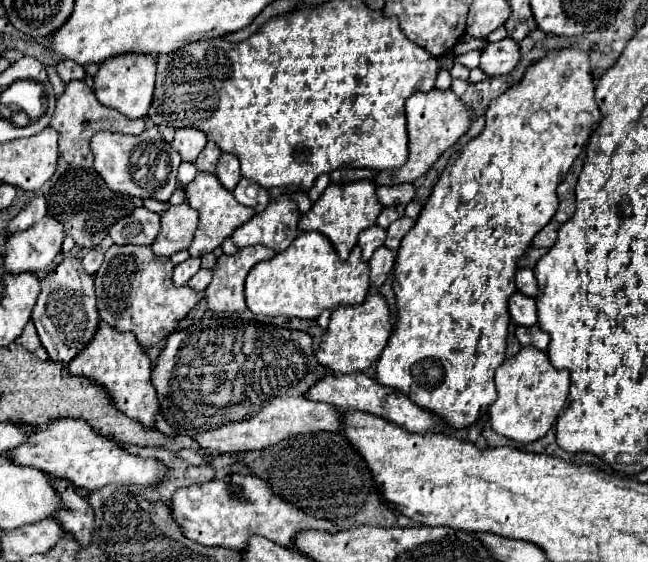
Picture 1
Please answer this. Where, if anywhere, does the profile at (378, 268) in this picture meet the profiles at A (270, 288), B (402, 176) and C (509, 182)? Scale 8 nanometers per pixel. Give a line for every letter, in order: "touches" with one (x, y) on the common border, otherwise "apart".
A: touches (369, 275)
B: apart
C: touches (393, 265)

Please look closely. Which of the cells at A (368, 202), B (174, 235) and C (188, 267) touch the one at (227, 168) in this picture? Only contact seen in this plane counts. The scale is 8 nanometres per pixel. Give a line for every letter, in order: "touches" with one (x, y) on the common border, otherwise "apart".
A: apart
B: apart
C: apart

